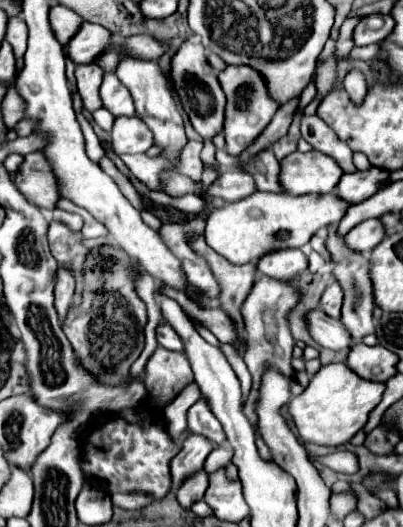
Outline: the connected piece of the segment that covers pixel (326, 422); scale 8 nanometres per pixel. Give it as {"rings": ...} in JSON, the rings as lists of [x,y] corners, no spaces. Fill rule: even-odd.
{"rings":[[[344,362],[328,364],[314,374],[310,386],[300,396],[290,400],[288,412],[292,414],[298,432],[306,442],[340,446],[346,444],[358,430],[366,426],[368,416],[380,404],[384,390],[386,390],[384,384],[360,378]]]}

